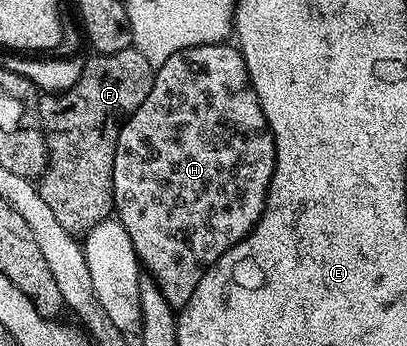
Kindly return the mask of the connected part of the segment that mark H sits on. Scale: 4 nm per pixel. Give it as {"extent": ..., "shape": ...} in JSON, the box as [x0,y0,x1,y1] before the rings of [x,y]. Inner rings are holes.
{"extent":[113,42,276,308],"shape":[[[216,42],[195,48],[183,48],[183,52],[175,52],[171,60],[156,67],[153,87],[151,92],[147,92],[147,100],[143,100],[137,111],[125,119],[119,132],[113,169],[113,208],[117,221],[123,224],[127,236],[131,236],[131,244],[137,253],[138,263],[148,273],[149,270],[153,273],[150,274],[152,281],[156,282],[170,306],[184,308],[199,284],[203,268],[212,266],[215,260],[219,260],[219,256],[223,256],[223,252],[227,252],[235,243],[243,240],[253,231],[253,225],[257,223],[265,207],[265,197],[269,191],[273,169],[276,167],[273,134],[269,131],[269,125],[263,116],[263,108],[259,104],[259,96],[255,96],[245,61],[236,45]]]}

